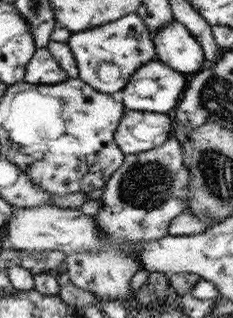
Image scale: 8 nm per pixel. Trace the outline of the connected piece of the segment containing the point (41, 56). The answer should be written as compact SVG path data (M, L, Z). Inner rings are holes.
M43 47L37 49L36 57L28 63L24 81L42 86L61 83L68 78L68 72L56 62L49 49Z

